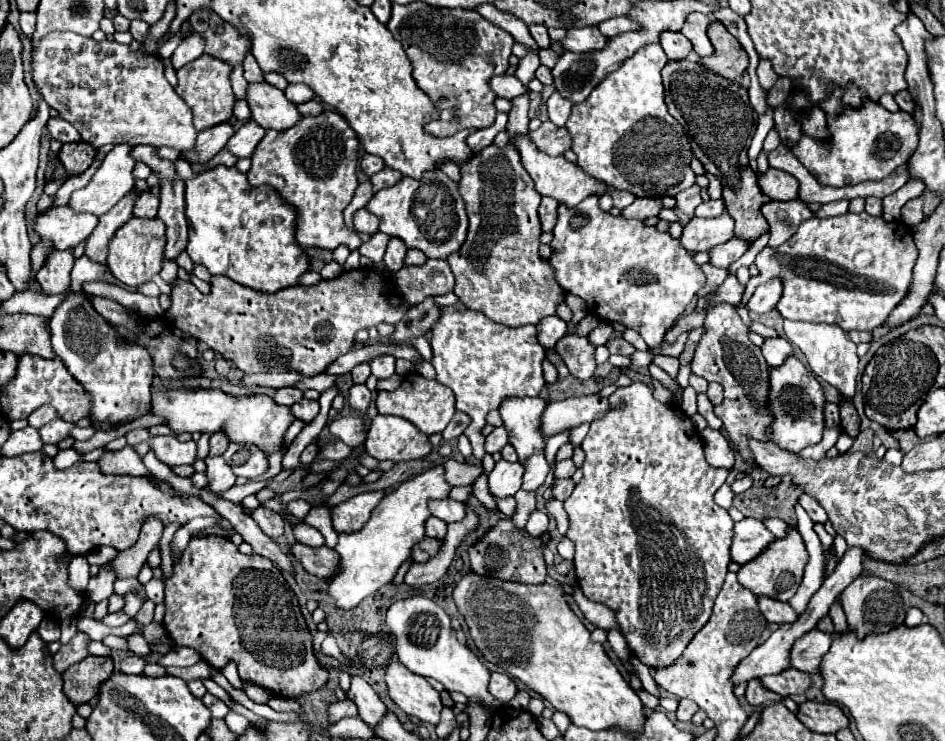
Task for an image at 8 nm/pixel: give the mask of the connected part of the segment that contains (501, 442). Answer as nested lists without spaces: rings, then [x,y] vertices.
[[[504,426],[494,428],[494,432],[486,436],[486,452],[488,454],[500,452],[506,444],[508,444],[508,434],[506,434],[506,428]]]

